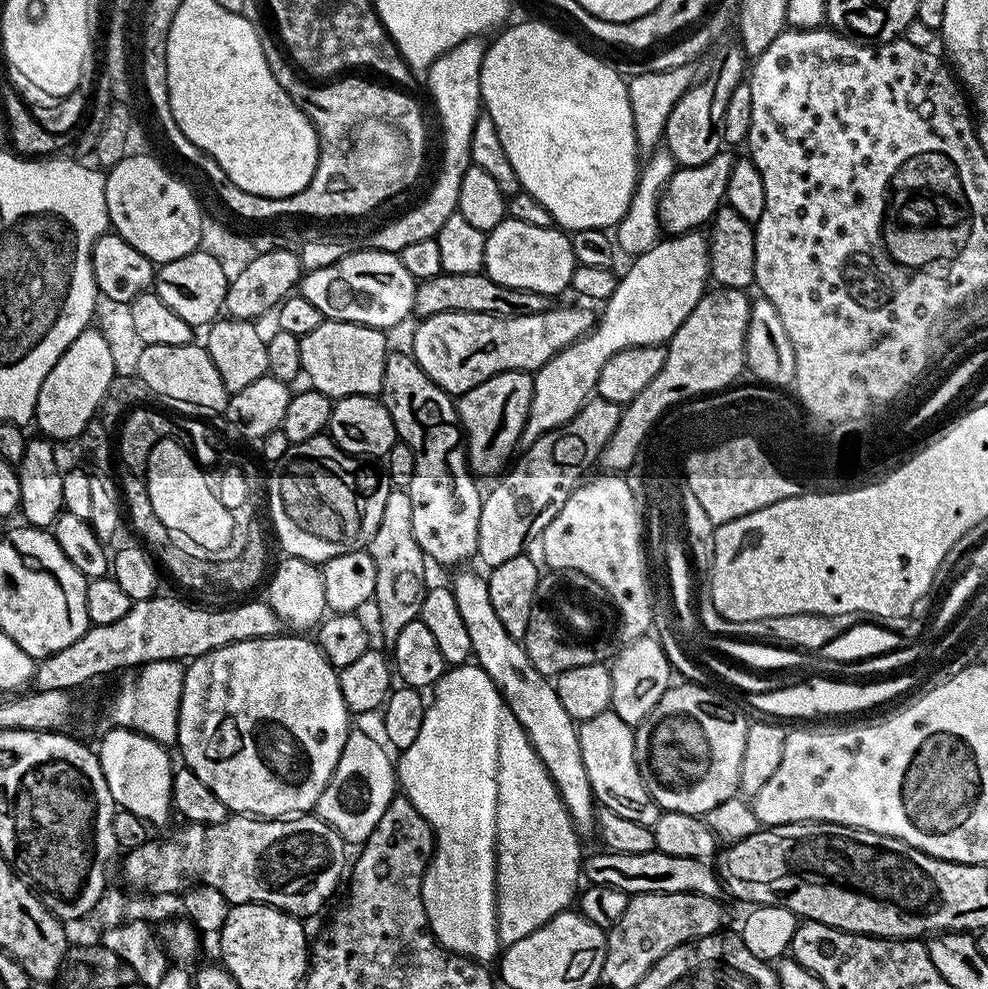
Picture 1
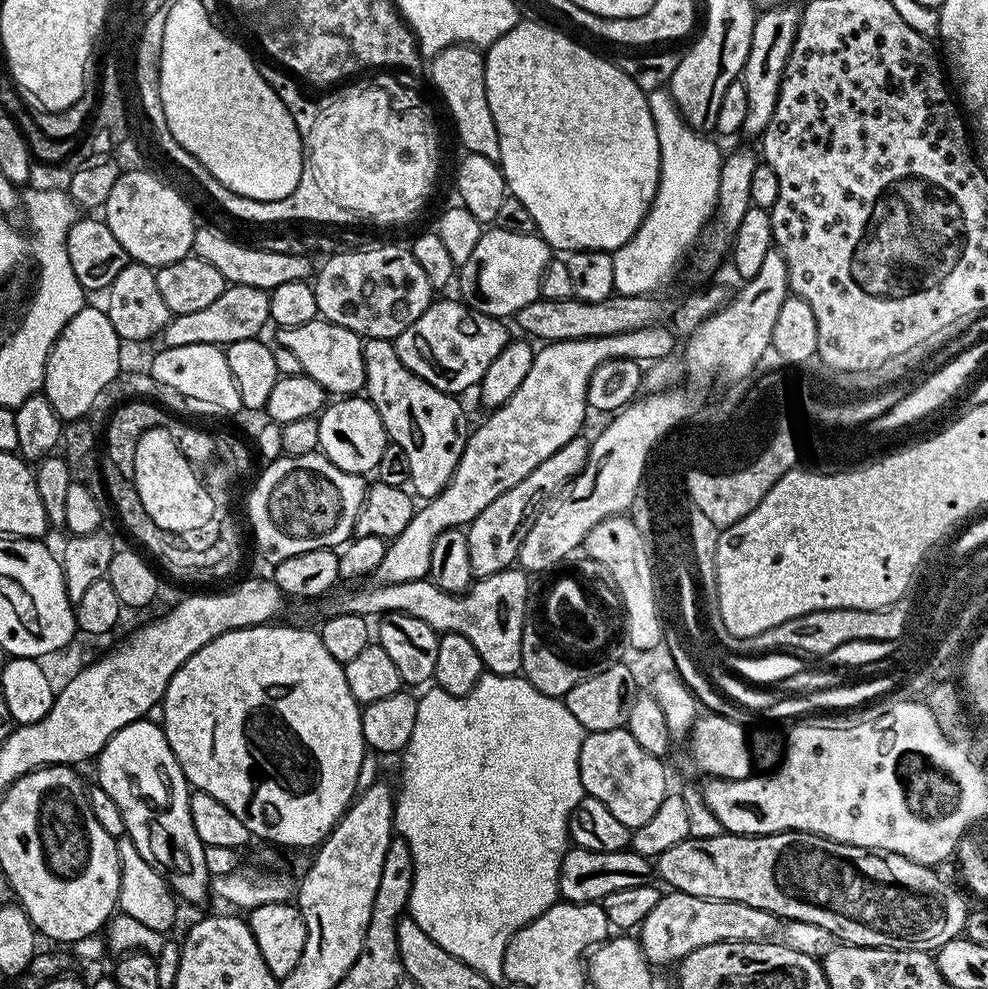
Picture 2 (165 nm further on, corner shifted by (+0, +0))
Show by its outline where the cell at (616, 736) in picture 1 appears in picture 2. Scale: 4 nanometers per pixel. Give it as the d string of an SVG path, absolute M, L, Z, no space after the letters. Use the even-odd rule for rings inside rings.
M627 727L589 732L580 751L580 781L587 795L598 798L626 827L633 829L654 818L670 791L664 763L661 757L642 750Z

